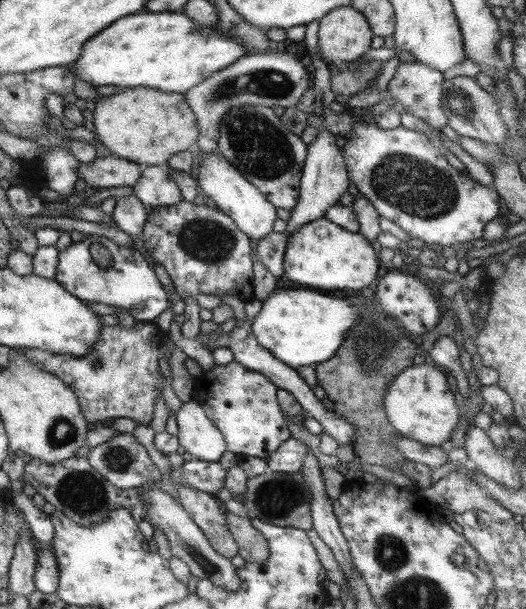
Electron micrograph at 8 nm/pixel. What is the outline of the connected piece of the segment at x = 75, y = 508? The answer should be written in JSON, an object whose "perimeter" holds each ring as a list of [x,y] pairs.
{"perimeter":[[[72,456],[68,459],[48,464],[32,458],[22,467],[24,482],[30,483],[38,495],[42,495],[46,503],[55,510],[60,510],[68,519],[81,526],[91,526],[102,522],[110,510],[124,508],[130,512],[132,519],[138,525],[146,542],[152,539],[152,526],[146,519],[146,503],[142,499],[140,487],[136,489],[118,489],[106,481],[83,456]]]}

